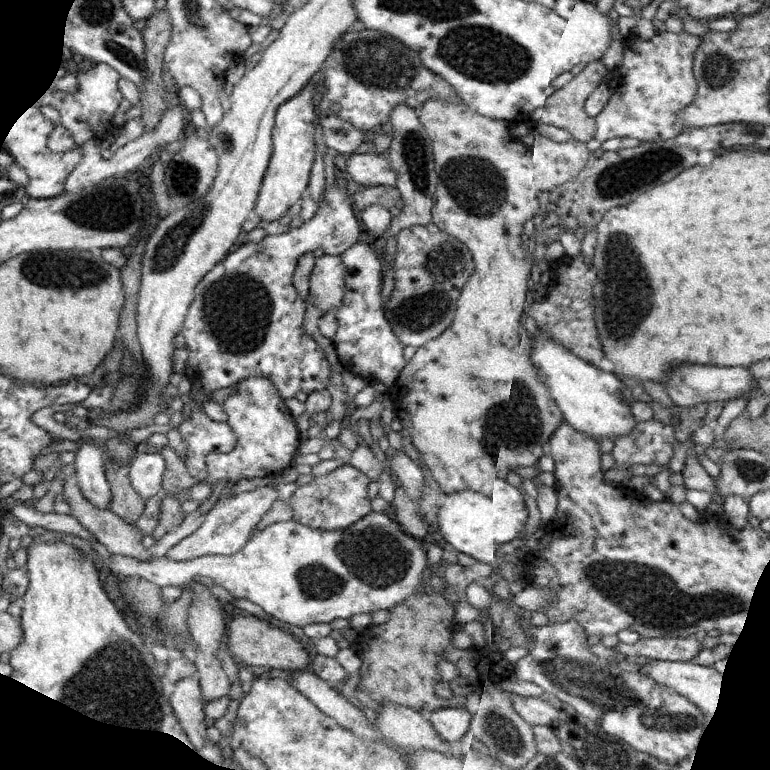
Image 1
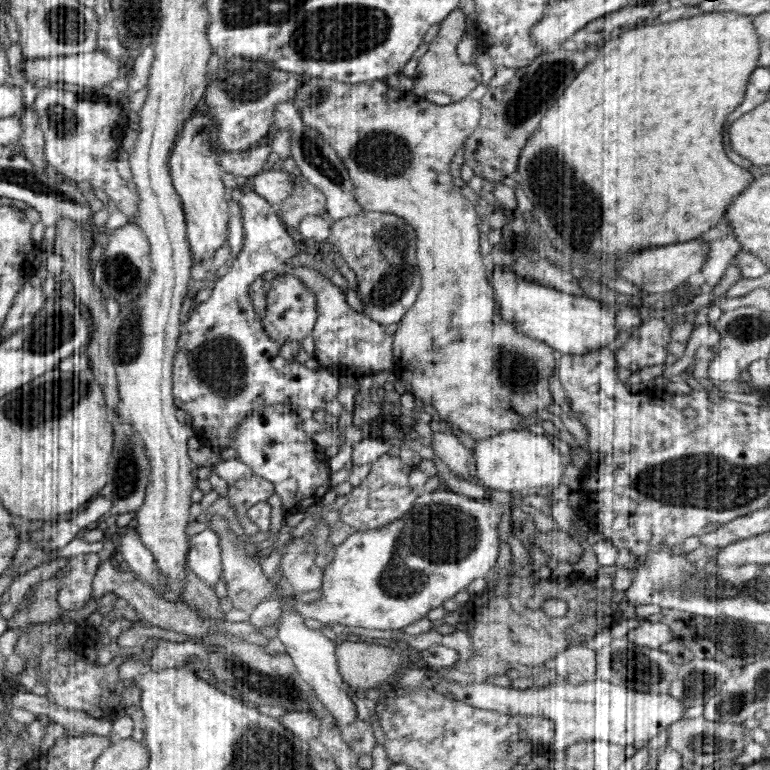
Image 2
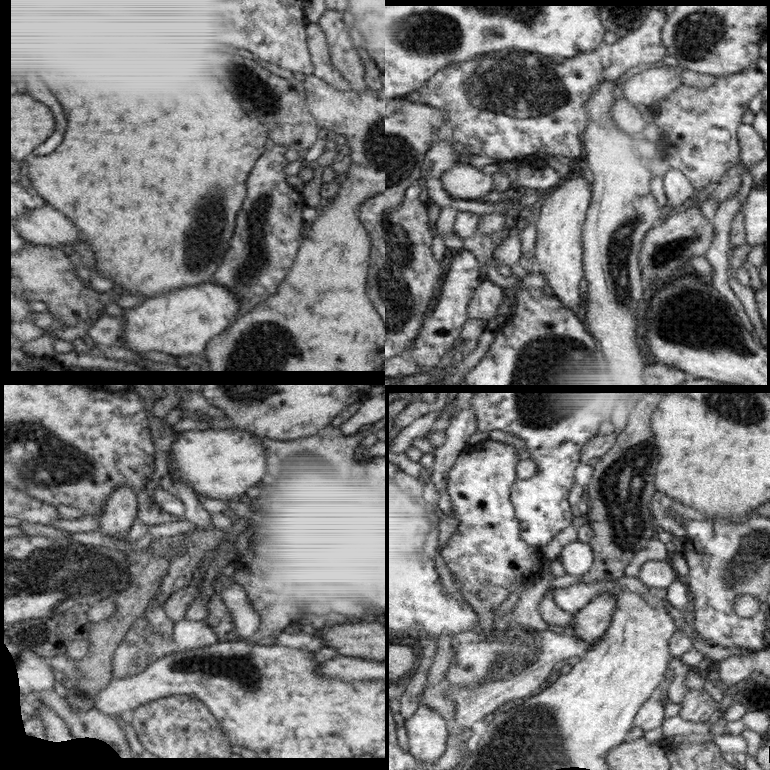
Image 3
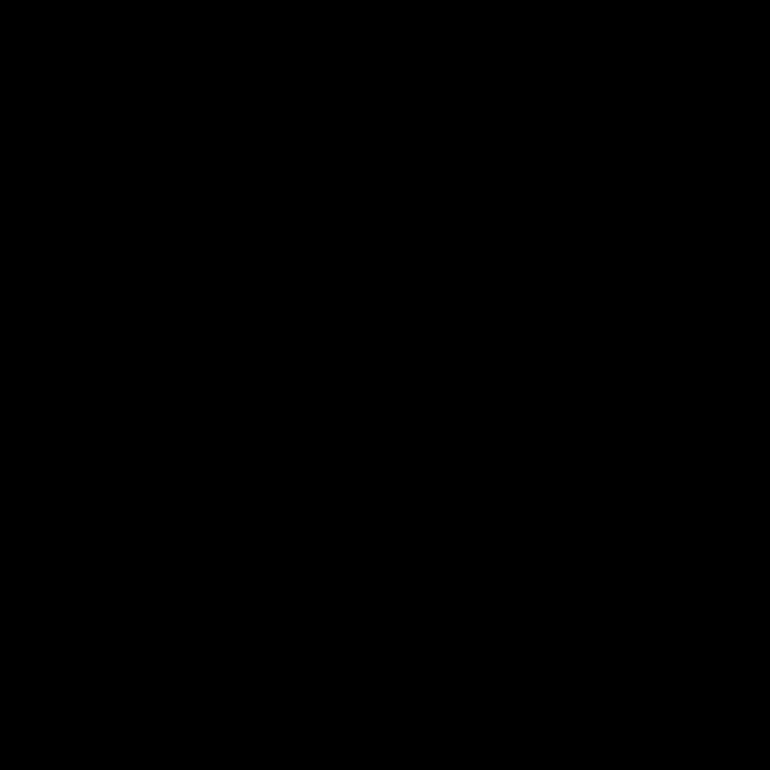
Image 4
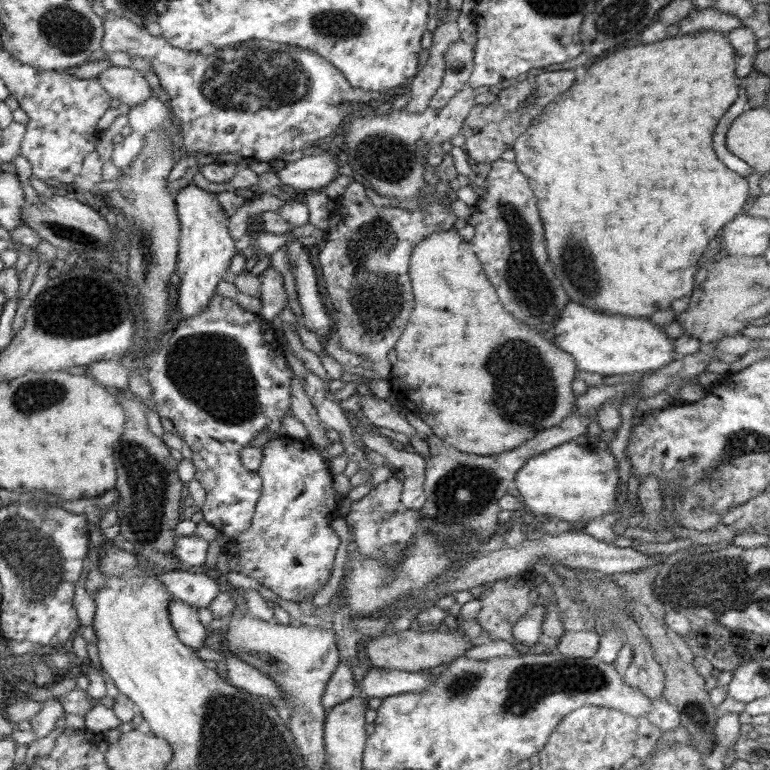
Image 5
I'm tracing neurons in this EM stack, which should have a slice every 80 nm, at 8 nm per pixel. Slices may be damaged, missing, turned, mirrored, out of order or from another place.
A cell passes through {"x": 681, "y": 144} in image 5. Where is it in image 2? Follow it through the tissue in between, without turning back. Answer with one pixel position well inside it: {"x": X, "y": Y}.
{"x": 633, "y": 158}

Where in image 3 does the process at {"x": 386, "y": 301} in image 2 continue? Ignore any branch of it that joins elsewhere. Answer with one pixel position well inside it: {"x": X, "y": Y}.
{"x": 395, "y": 273}

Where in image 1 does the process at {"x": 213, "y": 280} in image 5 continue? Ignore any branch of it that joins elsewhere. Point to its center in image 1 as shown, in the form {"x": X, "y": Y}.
{"x": 286, "y": 182}

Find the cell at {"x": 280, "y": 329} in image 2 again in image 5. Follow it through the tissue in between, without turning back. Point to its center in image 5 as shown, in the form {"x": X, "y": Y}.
{"x": 274, "y": 300}

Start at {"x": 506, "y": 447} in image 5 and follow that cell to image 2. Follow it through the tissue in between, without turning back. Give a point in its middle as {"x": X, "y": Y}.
{"x": 482, "y": 376}

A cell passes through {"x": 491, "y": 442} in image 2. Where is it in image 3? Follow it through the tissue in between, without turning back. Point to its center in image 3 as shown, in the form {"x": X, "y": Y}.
{"x": 220, "y": 465}

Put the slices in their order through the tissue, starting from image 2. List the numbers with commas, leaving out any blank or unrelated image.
2, 1, 3, 5

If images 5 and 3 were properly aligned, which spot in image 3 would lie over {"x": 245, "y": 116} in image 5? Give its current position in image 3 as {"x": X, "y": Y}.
{"x": 521, "y": 121}

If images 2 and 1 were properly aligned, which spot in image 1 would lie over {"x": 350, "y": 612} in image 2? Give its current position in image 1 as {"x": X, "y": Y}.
{"x": 259, "y": 589}

